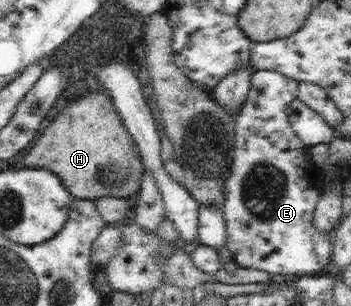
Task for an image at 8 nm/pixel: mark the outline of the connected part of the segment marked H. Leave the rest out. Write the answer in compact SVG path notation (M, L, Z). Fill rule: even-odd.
M91 94L75 100L71 106L65 106L59 116L53 120L51 126L41 134L33 150L25 156L25 166L29 168L45 168L53 170L61 180L63 186L76 198L96 199L99 197L125 197L135 199L141 188L141 177L143 177L144 164L140 156L134 138L129 134L127 127L123 124L119 112L113 108L113 100L109 94ZM109 158L113 160L111 174L107 174Z

